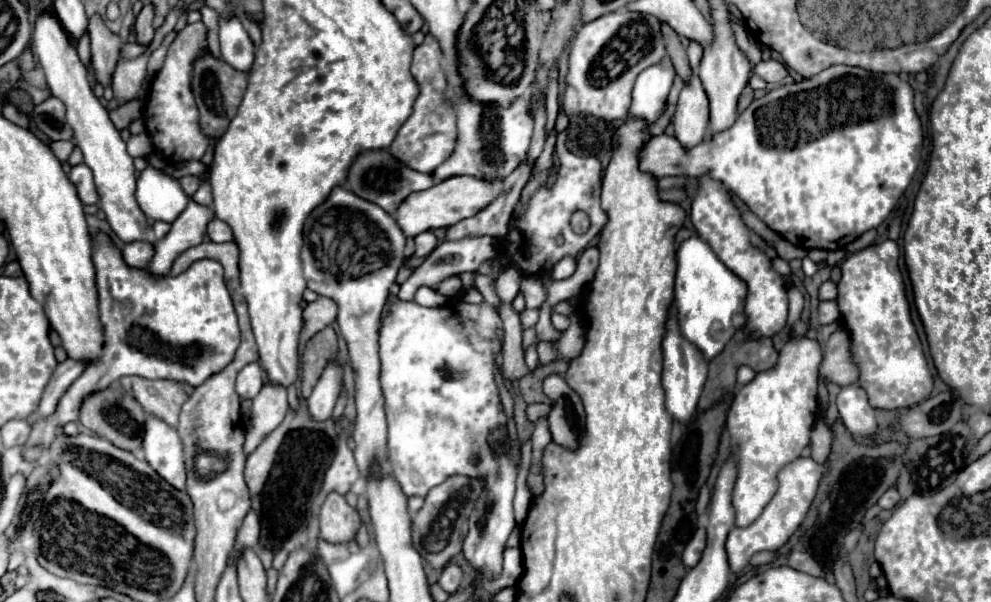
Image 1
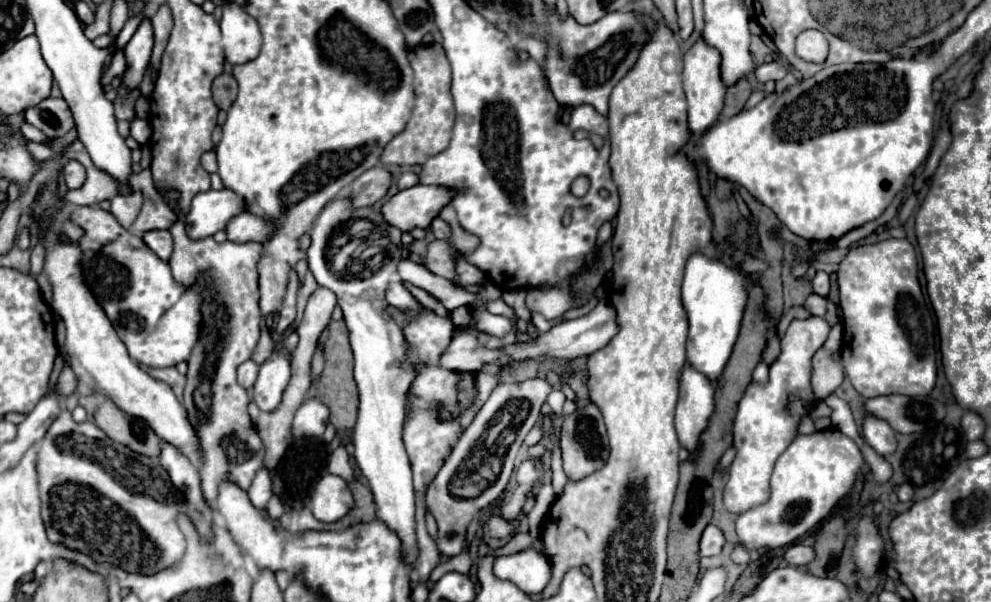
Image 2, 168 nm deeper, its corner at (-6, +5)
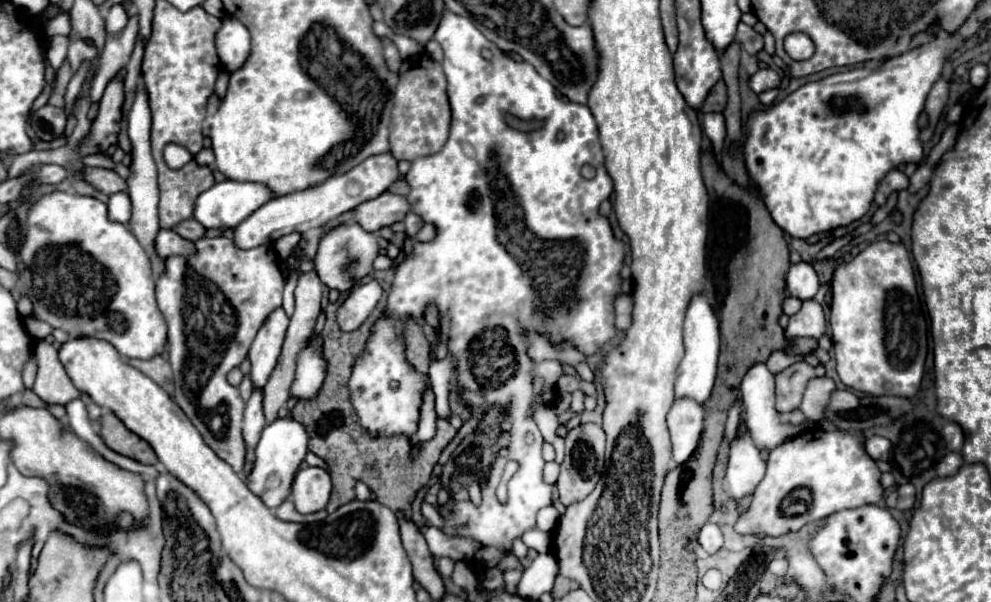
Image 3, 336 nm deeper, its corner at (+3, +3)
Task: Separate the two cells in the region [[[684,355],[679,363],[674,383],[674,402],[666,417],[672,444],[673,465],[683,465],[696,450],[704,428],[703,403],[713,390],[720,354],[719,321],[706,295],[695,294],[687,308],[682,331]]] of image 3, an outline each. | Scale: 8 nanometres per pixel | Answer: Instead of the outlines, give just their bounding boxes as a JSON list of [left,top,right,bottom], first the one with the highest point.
[[674,293,720,406],[666,398,704,465]]

